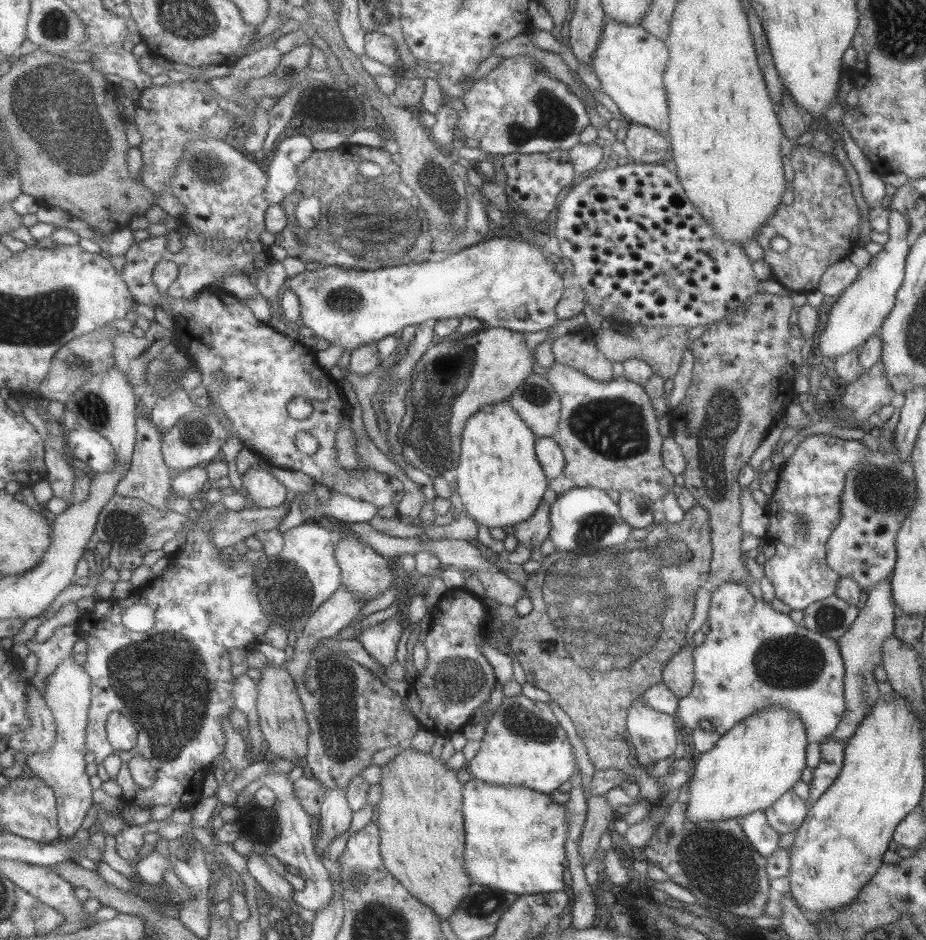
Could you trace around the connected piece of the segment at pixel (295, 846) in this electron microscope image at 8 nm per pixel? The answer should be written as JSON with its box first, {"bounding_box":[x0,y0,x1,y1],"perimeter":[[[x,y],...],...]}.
{"bounding_box":[234,773,334,912],"perimeter":[[[271,773],[249,783],[245,789],[238,793],[237,809],[242,809],[249,799],[256,796],[256,792],[262,786],[272,788],[273,792],[276,792],[279,798],[277,809],[277,820],[280,825],[279,838],[276,841],[263,842],[263,840],[253,840],[243,834],[234,841],[234,850],[244,858],[248,858],[251,854],[272,855],[280,862],[282,861],[297,868],[300,871],[301,877],[305,880],[305,883],[302,890],[295,890],[295,892],[293,892],[293,898],[291,898],[291,900],[305,909],[317,912],[331,902],[334,888],[328,868],[325,866],[324,861],[319,858],[319,855],[317,855],[317,835],[313,832],[313,816],[306,811],[306,808],[301,806],[299,799],[296,797],[294,782],[291,782],[291,780],[287,778],[287,773]]]}

